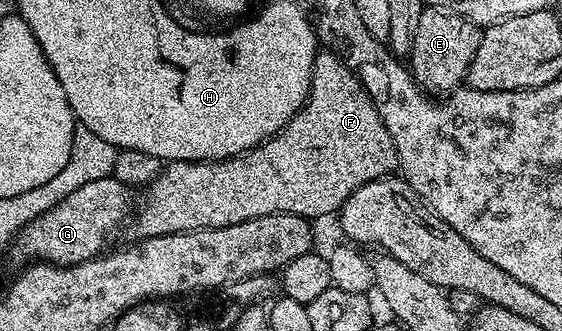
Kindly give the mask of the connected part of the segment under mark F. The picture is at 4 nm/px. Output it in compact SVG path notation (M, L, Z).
M318 51L314 54L314 66L312 67L312 79L310 80L310 93L302 109L293 117L287 125L278 133L271 135L267 141L262 141L256 148L241 153L235 157L225 157L223 161L171 161L163 164L162 169L145 186L142 197L142 206L138 209L138 237L163 237L169 233L187 233L193 229L215 229L216 227L232 227L232 223L244 223L248 219L256 219L273 213L291 213L300 215L307 219L313 219L329 212L338 213L343 203L357 188L373 180L380 180L382 177L391 176L398 164L398 156L392 143L392 135L388 127L380 119L368 91L358 81L357 72L351 66L345 65L335 53L329 51Z

